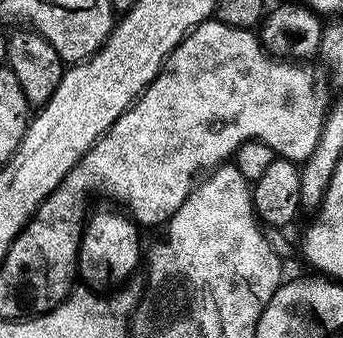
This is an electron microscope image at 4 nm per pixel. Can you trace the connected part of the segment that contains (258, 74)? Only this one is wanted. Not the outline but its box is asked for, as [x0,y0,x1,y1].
[17,19,326,319]

